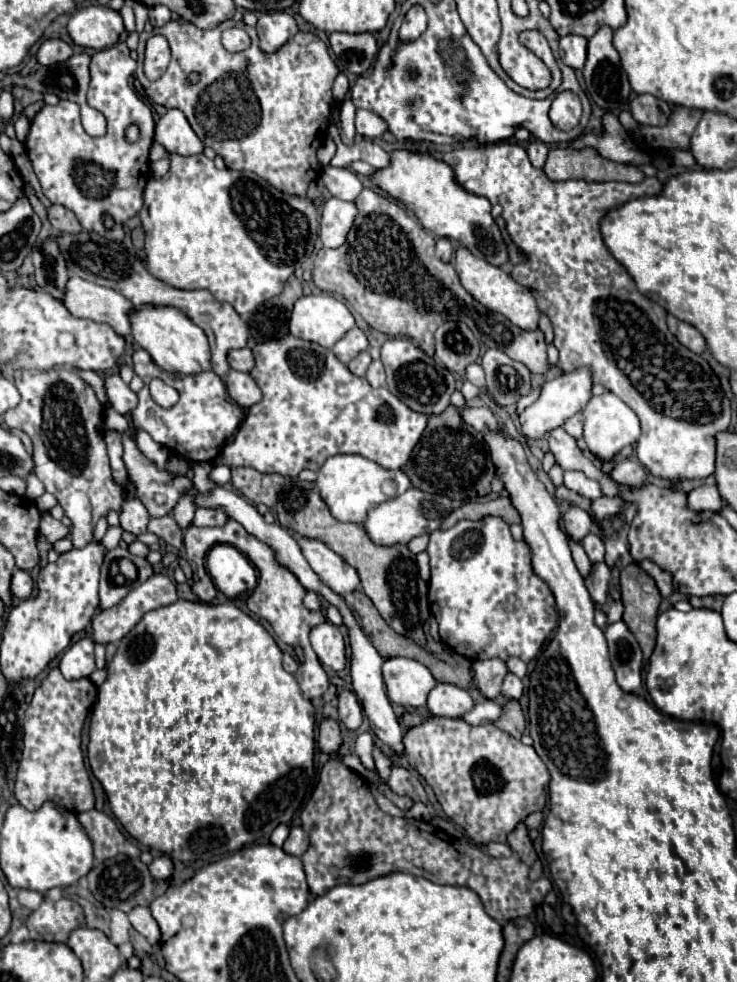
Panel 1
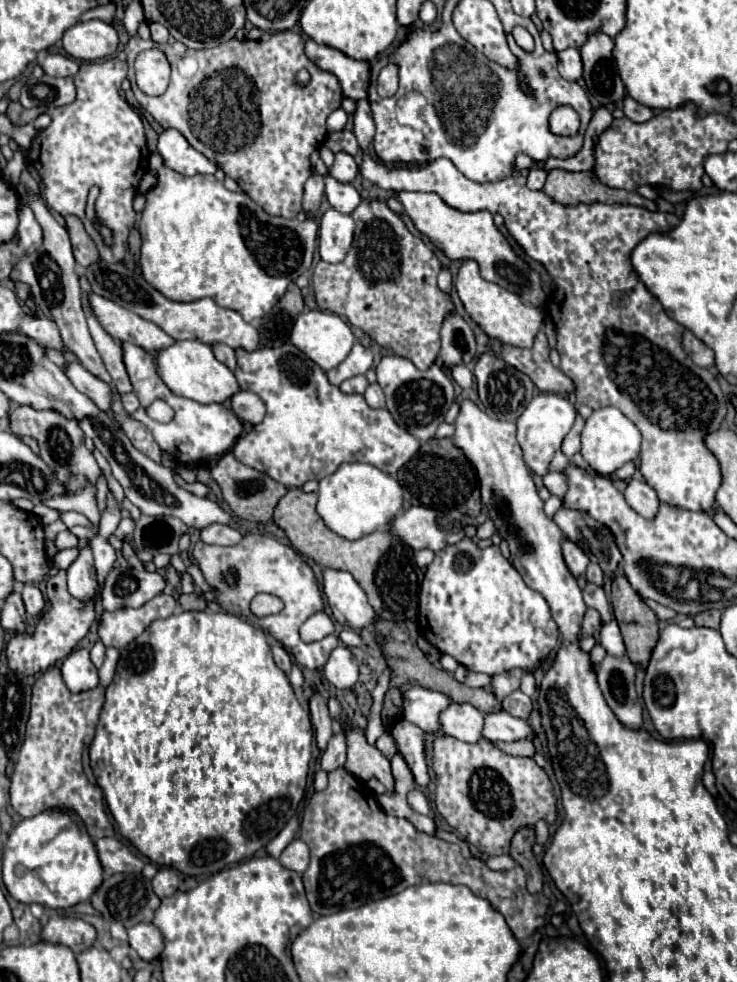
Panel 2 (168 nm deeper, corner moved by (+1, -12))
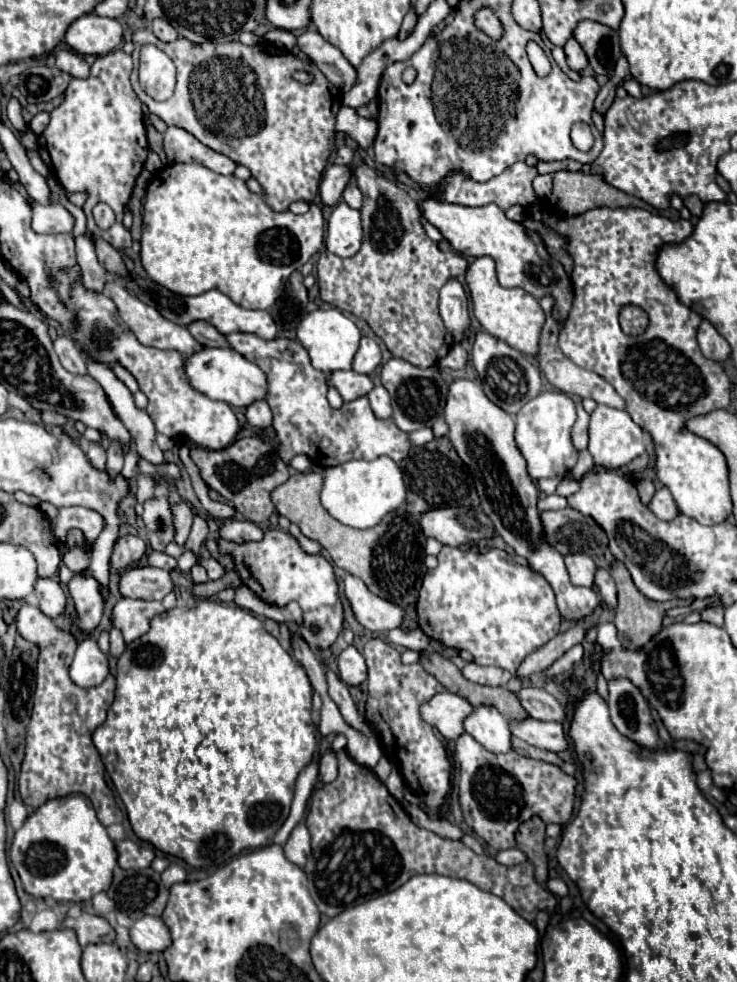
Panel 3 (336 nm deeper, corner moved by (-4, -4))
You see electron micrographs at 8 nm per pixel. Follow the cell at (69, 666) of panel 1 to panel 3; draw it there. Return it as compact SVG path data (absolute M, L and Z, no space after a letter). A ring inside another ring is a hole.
M85 639L79 643L69 667L69 675L79 687L95 687L109 675L107 655L99 651L93 639Z

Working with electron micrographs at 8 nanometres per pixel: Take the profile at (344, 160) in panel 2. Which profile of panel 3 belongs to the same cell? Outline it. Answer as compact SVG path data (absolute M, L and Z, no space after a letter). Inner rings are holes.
M331 163L325 169L325 177L321 181L321 203L325 203L325 205L339 203L341 193L347 187L351 175L353 175L353 167L351 165Z

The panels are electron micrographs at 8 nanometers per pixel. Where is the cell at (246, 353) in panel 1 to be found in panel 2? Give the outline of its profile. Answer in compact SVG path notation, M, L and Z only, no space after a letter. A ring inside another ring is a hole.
M212 343L212 351L216 355L216 359L224 365L228 365L232 371L236 369L236 355L234 355L234 349L224 345L224 343Z

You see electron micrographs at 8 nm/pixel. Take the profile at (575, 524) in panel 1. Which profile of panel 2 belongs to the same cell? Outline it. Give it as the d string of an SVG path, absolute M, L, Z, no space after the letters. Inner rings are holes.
M562 541L562 549L564 549L564 561L566 561L566 567L568 571L574 575L574 577L580 577L586 573L586 567L590 563L590 559L586 557L586 553L572 541Z

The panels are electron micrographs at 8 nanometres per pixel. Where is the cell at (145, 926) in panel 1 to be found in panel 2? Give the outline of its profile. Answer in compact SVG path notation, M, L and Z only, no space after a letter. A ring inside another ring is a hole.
M138 923L136 927L130 927L128 943L144 961L154 961L164 951L162 933L152 923Z

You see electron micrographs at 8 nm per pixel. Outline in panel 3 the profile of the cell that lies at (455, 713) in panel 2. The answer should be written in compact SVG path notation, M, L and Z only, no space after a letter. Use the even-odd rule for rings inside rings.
M489 705L473 707L473 713L469 713L463 721L465 731L479 741L485 749L493 753L505 753L511 751L511 731L509 721Z

